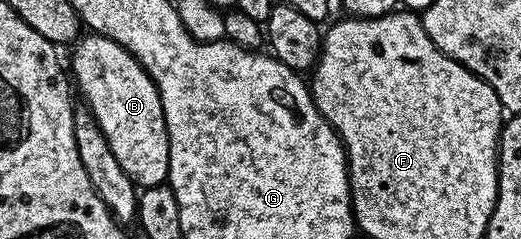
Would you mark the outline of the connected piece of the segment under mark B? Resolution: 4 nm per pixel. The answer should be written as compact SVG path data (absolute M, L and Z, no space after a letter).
M85 33L75 43L70 74L83 101L92 111L110 144L110 152L122 164L122 172L137 187L159 186L168 177L168 133L162 100L154 80L122 44L101 34Z

